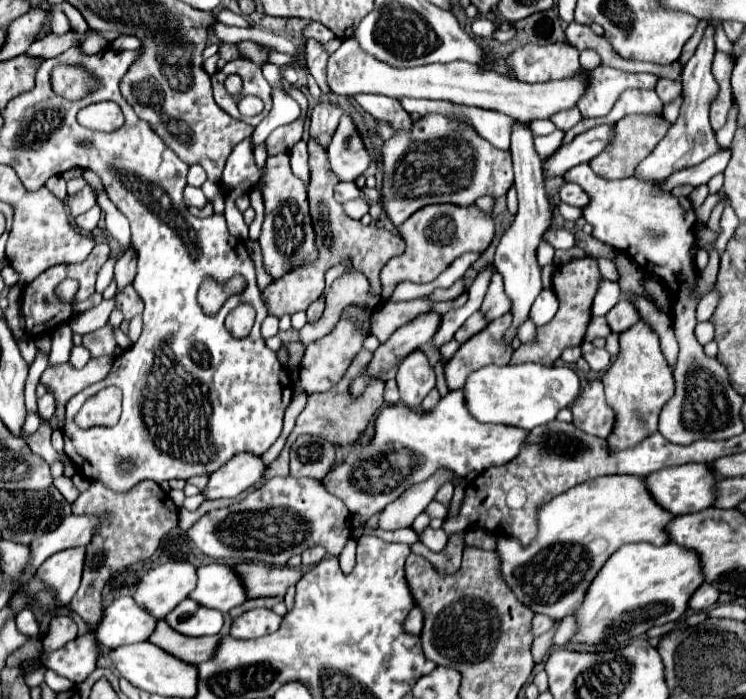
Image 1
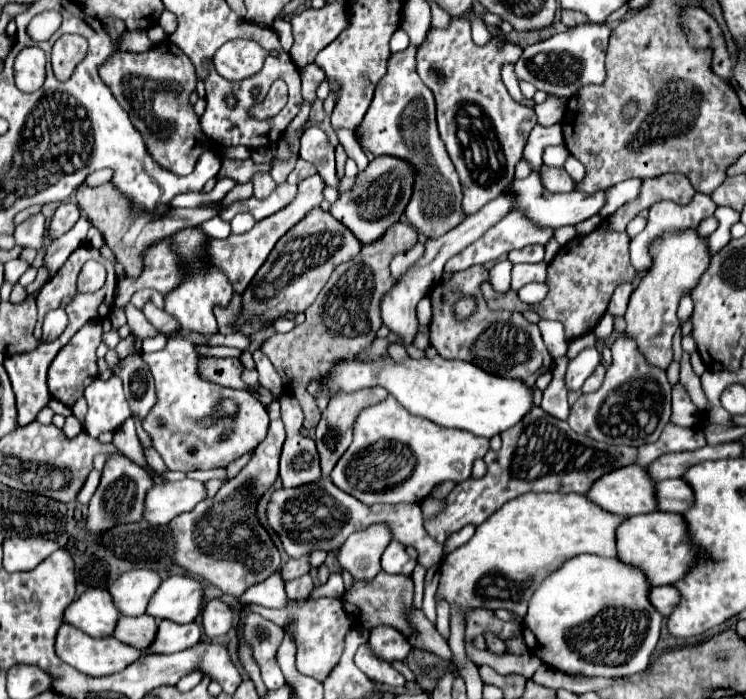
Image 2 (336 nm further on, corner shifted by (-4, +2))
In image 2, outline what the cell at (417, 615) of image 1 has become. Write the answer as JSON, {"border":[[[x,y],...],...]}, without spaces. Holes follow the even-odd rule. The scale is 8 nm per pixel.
{"border":[[[377,626],[375,630],[371,630],[369,644],[371,644],[371,650],[387,662],[405,660],[411,650],[411,644],[407,642],[407,638],[403,638],[403,634],[399,634],[391,626]]]}

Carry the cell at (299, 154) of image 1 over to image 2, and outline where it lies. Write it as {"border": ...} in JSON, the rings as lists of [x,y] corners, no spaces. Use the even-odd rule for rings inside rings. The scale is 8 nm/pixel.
{"border":[[[311,126],[303,132],[299,154],[301,154],[303,160],[313,162],[317,166],[317,172],[327,182],[327,186],[333,186],[333,188],[339,190],[339,176],[337,176],[337,170],[335,170],[333,144],[329,142],[327,134],[321,128]]]}

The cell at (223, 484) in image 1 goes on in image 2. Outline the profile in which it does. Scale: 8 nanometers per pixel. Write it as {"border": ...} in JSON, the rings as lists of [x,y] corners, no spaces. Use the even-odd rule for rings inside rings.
{"border":[[[191,478],[169,482],[165,486],[153,486],[145,498],[143,518],[149,524],[169,524],[175,516],[191,512],[197,502],[203,502],[205,498],[205,484]]]}

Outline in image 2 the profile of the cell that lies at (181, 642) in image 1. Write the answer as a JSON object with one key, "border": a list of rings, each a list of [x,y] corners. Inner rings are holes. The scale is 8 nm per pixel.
{"border":[[[143,614],[137,618],[121,616],[113,636],[123,644],[145,650],[155,640],[155,630],[157,630],[157,620],[151,618],[149,614]]]}

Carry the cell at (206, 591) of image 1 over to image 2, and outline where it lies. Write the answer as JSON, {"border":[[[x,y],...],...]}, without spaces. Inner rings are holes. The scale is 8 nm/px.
{"border":[[[169,576],[163,580],[147,606],[147,614],[157,620],[169,618],[177,624],[187,624],[201,614],[205,592],[199,580],[187,576]]]}

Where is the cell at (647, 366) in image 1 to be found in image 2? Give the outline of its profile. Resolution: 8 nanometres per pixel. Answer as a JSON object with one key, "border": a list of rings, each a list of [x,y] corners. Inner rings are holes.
{"border":[[[685,230],[679,234],[665,234],[665,238],[659,238],[651,246],[651,256],[653,266],[631,294],[629,308],[625,312],[627,322],[625,334],[627,338],[633,338],[637,342],[637,348],[649,366],[667,370],[667,366],[673,360],[671,338],[679,328],[677,318],[679,298],[683,296],[683,292],[693,290],[697,286],[701,274],[709,266],[709,252],[705,240],[697,236],[697,230]]]}

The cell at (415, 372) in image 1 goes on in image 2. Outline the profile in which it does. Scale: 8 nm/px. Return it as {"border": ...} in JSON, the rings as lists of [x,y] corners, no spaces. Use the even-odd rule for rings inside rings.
{"border":[[[501,194],[497,196],[495,200],[491,200],[489,204],[485,204],[479,212],[467,216],[457,228],[453,228],[451,232],[447,232],[445,236],[441,238],[435,238],[435,240],[427,240],[425,244],[425,254],[423,258],[387,292],[387,296],[383,298],[381,302],[381,318],[383,318],[383,324],[399,336],[399,342],[403,346],[409,346],[413,344],[415,336],[417,336],[417,330],[419,330],[419,320],[417,320],[417,302],[429,294],[431,286],[435,286],[435,282],[441,280],[441,274],[443,274],[443,266],[449,258],[453,258],[455,254],[459,254],[461,250],[465,250],[467,246],[471,246],[471,242],[477,242],[479,236],[483,236],[491,226],[495,226],[495,222],[499,222],[501,218],[505,218],[515,206],[515,198],[511,194]]]}

